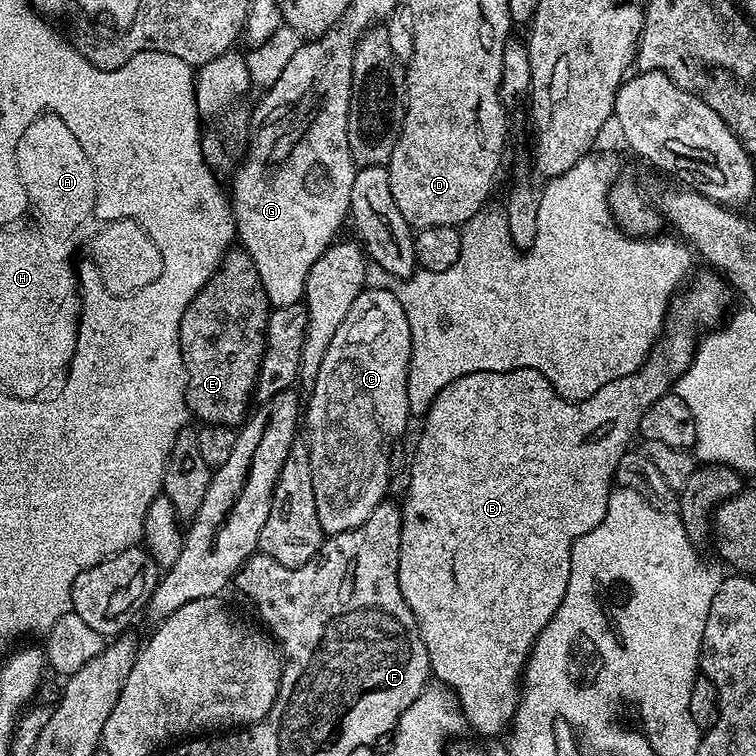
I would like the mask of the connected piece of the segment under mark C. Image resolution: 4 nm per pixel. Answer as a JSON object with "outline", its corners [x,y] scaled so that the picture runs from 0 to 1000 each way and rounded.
{"outline":[[[483,380],[481,385],[468,394],[468,405],[463,405],[463,415],[458,415],[452,431],[447,431],[447,442],[437,447],[437,458],[421,484],[421,500],[410,509],[413,525],[405,529],[405,556],[407,550],[407,604],[410,606],[410,622],[413,623],[413,642],[415,643],[415,664],[421,669],[421,690],[426,701],[434,709],[446,709],[458,701],[468,701],[495,680],[495,675],[509,660],[508,651],[516,642],[513,627],[513,594],[520,591],[521,585],[534,571],[534,565],[542,557],[540,544],[540,528],[537,526],[537,505],[540,504],[540,485],[542,484],[542,463],[545,462],[545,448],[542,447],[542,426],[537,426],[537,410],[532,410],[532,399],[526,399],[522,385],[512,380],[488,381]]]}

